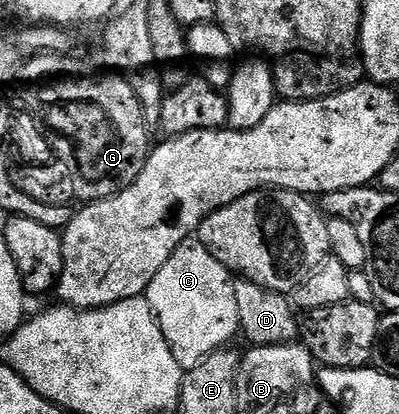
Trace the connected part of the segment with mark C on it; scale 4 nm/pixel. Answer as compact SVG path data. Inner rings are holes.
M200 243L180 245L171 255L171 259L167 259L163 267L159 267L155 279L151 279L147 290L149 302L182 370L193 369L204 357L210 357L217 349L226 348L232 342L229 340L240 334L239 303L235 303L234 281L234 274L230 273L227 267L223 267L223 263L215 259L215 255L211 255L207 246Z

